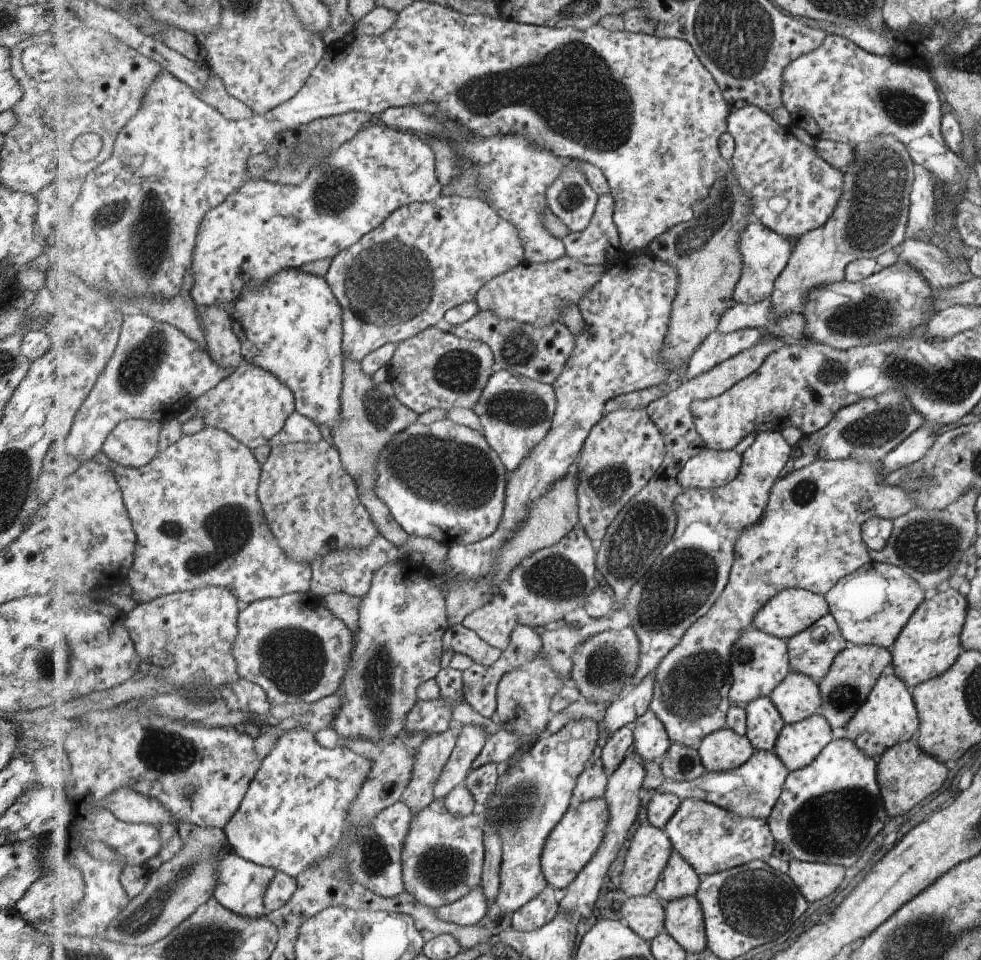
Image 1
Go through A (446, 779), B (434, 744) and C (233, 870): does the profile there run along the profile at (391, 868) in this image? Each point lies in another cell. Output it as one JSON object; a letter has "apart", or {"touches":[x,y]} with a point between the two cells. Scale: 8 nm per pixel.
{"A":"apart","B":{"touches":[408,805]},"C":{"touches":[252,861]}}

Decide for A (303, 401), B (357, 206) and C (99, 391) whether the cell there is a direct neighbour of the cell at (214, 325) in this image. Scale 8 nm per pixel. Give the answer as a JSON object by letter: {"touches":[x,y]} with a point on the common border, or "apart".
{"A":{"touches":[236,336]},"B":{"touches":[209,305]},"C":{"touches":[218,363]}}

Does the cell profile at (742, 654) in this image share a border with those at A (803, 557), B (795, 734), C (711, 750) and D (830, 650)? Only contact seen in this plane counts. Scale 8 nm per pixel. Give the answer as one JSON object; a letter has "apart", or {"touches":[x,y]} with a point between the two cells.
{"A":{"touches":[730,662]},"B":"apart","C":"apart","D":{"touches":[789,656]}}

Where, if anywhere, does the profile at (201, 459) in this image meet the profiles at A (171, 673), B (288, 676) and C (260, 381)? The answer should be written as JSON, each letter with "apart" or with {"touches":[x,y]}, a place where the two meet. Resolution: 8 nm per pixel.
{"A":{"touches":[193,589]},"B":{"touches":[278,597]},"C":{"touches":[232,436]}}

